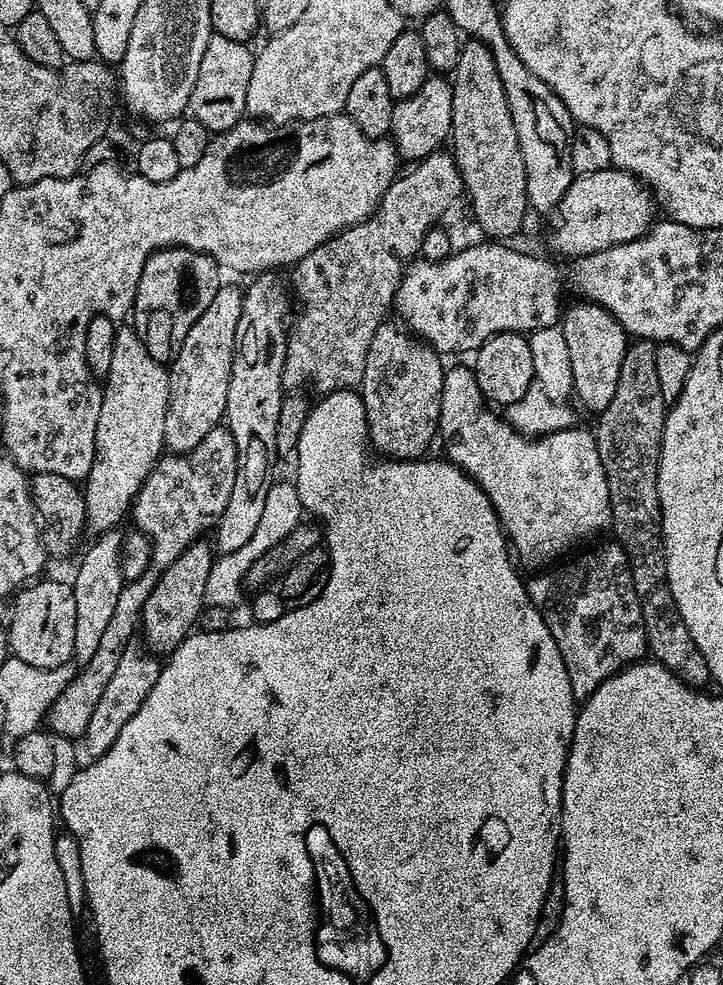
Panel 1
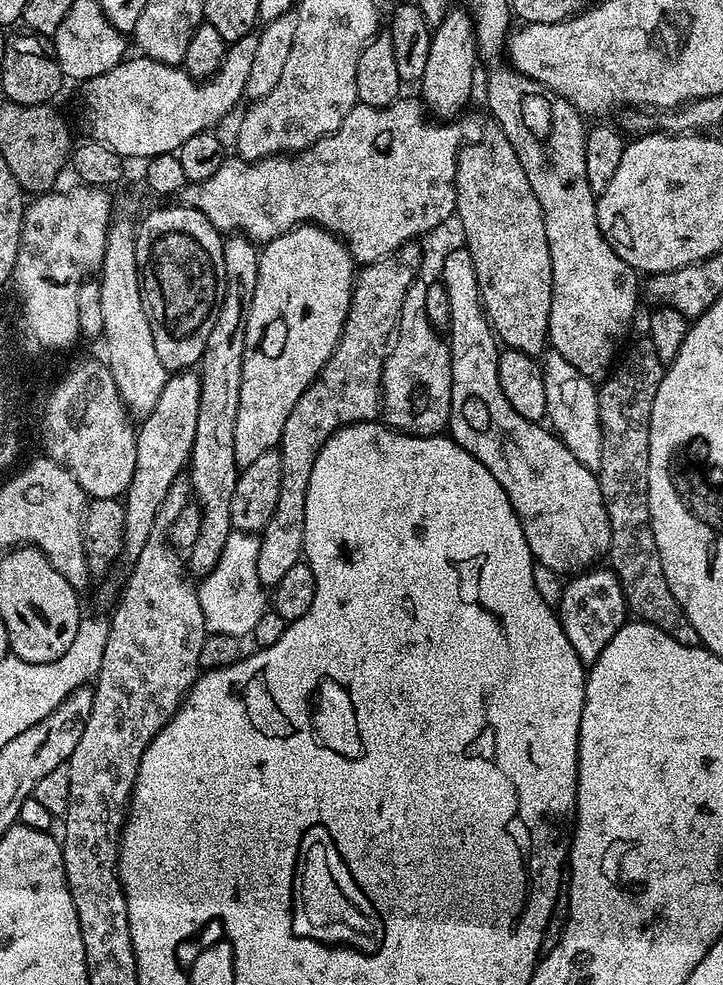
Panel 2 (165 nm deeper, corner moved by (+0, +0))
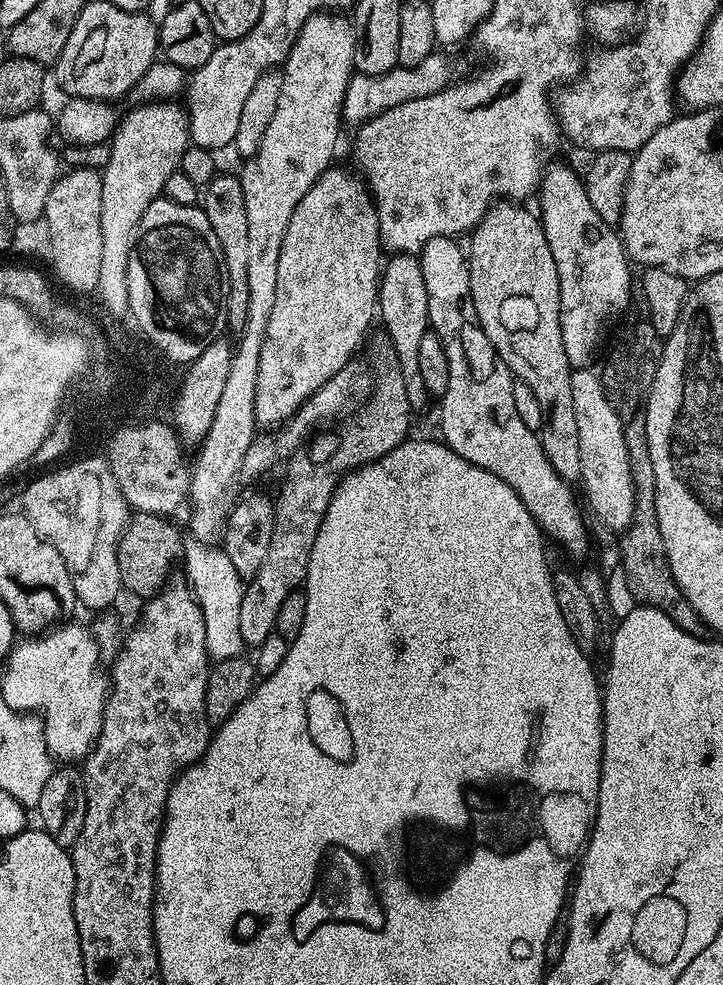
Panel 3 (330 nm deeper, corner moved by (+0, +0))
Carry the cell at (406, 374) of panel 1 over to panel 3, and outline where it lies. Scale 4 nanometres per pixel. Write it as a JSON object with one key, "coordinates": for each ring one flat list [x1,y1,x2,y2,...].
{"coordinates":[[392,254,387,257,380,274,378,320,379,323,388,324,386,335,396,348,400,367,404,369,406,398,410,398,413,409,420,410,424,403,429,403,430,397,426,386,422,386,422,374,418,374,418,345,422,334,430,331,430,325,426,281,422,279,422,266,415,255]]}

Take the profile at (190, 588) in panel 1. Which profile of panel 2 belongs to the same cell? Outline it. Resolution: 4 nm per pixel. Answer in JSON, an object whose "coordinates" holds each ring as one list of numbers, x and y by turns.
{"coordinates":[[239,235,227,237,222,246,222,266,226,266,226,290,222,306,218,310,218,322,206,338,206,350,198,365,200,377,200,405,198,406,198,427,194,429,194,446,190,461,190,479,195,503,202,514,202,530,194,541,194,546,187,549,186,568,193,577,203,578,222,558,222,546,234,530,230,518,230,502,234,498,234,486,238,475,238,465,234,458,234,425,238,423,238,393,242,390,242,354,246,350,246,318,250,302,254,299,254,286,258,286,258,262,260,253,253,241]]}

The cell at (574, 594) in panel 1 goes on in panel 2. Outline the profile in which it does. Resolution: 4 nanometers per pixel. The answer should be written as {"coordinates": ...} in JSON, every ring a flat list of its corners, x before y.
{"coordinates":[[607,567,599,568,573,575,569,579,572,581,568,580,563,585,558,605,562,630,570,646,574,646,574,654,578,654,578,658,586,666,597,660,602,650,606,650,606,642,610,642,610,638,614,638,614,634,618,634,618,630,626,622,626,601,618,578]]}

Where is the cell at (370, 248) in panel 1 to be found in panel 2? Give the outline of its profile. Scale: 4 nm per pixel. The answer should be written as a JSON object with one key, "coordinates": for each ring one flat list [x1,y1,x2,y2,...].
{"coordinates":[[409,242,386,258,363,265,357,271,350,310,338,346,317,380,304,391,302,398,298,398,298,406,290,410,286,426,282,426,278,445,282,458,282,490,278,490,278,506,270,522,259,533,258,578,265,586,275,586,290,566,301,563,306,534,306,486,310,486,310,470,314,470,322,446,339,428,364,420,375,421,381,411,380,379,384,360,388,357,396,323,400,321,402,298,406,298,406,290,418,279,421,255,421,245]]}

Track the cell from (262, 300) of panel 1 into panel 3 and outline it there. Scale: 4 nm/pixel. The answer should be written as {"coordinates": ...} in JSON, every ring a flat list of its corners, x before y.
{"coordinates":[[329,166,324,173,306,190,302,202,290,214,290,226,286,226,286,234,282,238,282,254,278,254,278,294,274,294,274,310,270,314,270,322,266,322,266,338,262,342,262,359,258,362,258,390,254,394,254,414,256,423,261,429,275,430,281,424,288,423,296,411,308,401,316,391,338,370,342,370,347,364,353,363,356,351,365,343,369,335,368,327,372,320,378,316,378,297,380,295,380,274,382,271,382,245,380,243,380,230,378,228,378,214,376,213,376,201,363,179,355,171,347,172,344,168]]}

